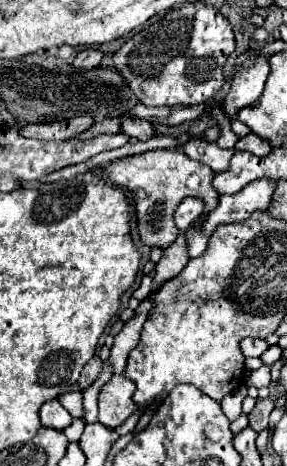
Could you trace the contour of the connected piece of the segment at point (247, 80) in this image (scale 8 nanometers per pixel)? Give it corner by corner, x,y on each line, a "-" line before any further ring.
258,55
256,59
244,61
232,79
230,93
224,103
224,113
232,117
242,107
254,103
262,95
268,75
270,75
270,61
266,57

